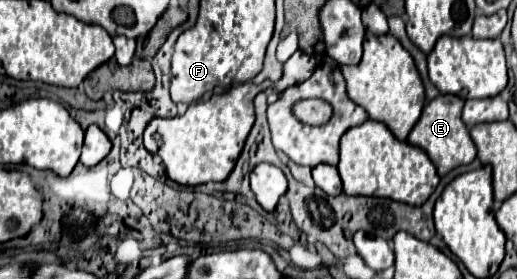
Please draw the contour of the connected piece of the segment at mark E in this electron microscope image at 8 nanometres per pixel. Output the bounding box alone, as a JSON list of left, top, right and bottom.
[407,94,477,176]

